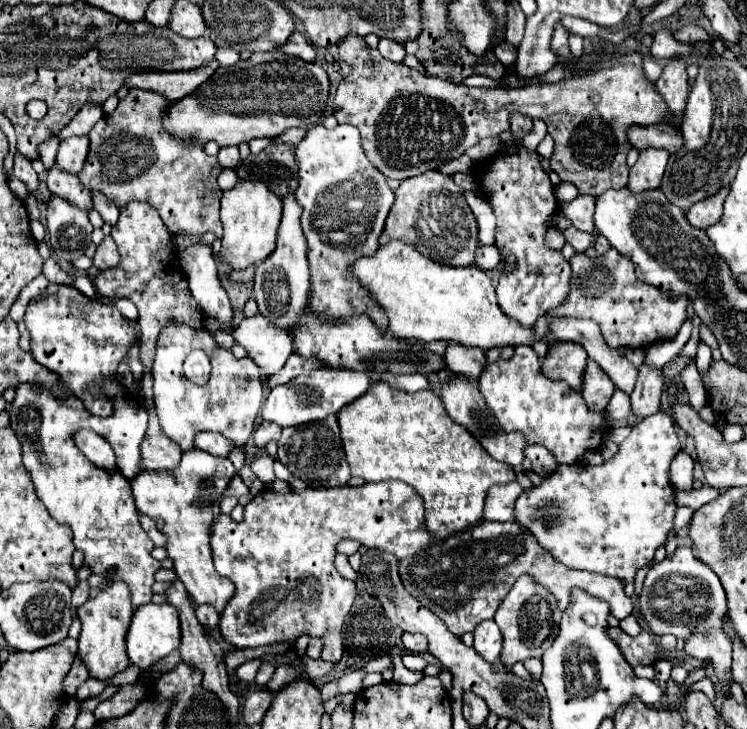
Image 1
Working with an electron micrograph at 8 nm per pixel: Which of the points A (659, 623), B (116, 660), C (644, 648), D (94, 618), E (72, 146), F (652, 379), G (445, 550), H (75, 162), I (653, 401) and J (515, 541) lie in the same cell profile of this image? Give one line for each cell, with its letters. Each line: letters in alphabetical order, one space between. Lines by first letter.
A
B D
C
E H
F I
G J

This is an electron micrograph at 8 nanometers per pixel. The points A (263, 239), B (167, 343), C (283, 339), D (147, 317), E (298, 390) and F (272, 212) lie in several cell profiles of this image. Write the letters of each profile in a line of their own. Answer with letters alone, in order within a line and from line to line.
A F
B
C
D
E

